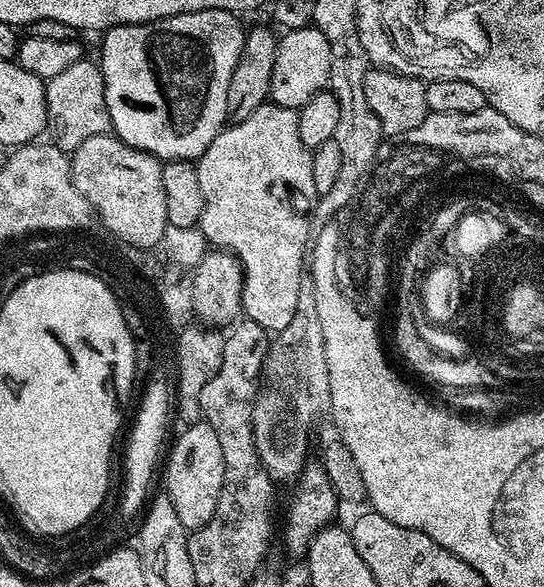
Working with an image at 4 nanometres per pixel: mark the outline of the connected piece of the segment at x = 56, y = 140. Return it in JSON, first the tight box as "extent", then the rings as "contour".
{"extent":[46,60,112,152],"contour":[[[81,60],[70,64],[66,72],[47,79],[46,108],[48,109],[47,129],[52,130],[51,141],[59,150],[71,152],[77,150],[90,136],[106,134],[112,130],[110,112],[106,108],[106,88],[104,73],[95,61]]]}

